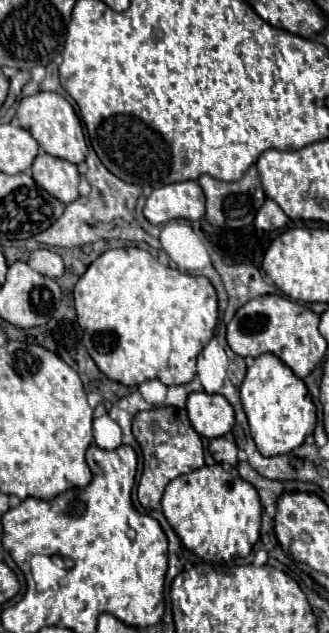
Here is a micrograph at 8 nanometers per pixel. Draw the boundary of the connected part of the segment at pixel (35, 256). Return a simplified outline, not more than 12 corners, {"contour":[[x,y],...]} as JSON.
{"contour":[[48,248],[34,250],[28,264],[52,280],[64,274],[64,262]]}

